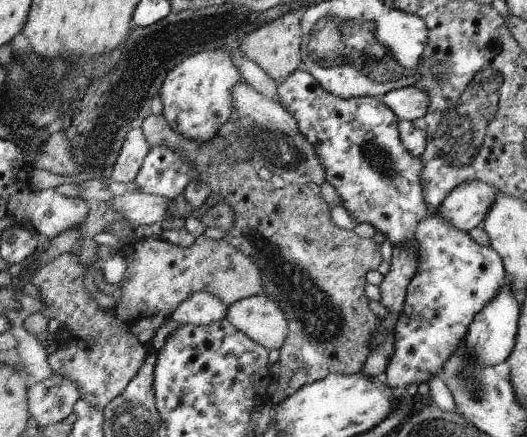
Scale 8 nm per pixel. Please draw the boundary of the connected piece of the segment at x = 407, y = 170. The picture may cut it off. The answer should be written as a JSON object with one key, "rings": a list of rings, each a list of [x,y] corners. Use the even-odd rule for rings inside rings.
{"rings":[[[305,68],[297,70],[289,77],[284,79],[285,83],[277,85],[277,95],[279,100],[283,101],[283,107],[296,119],[297,127],[300,132],[306,137],[306,140],[310,145],[314,147],[318,160],[322,163],[325,170],[325,180],[330,182],[336,189],[336,192],[340,195],[342,206],[350,212],[351,216],[357,223],[368,223],[373,226],[378,232],[382,232],[385,236],[385,242],[388,240],[394,247],[406,247],[411,245],[417,249],[418,256],[418,270],[410,281],[407,290],[407,296],[405,297],[404,312],[402,312],[400,318],[397,320],[397,325],[393,335],[395,336],[394,350],[389,358],[385,373],[387,376],[387,386],[391,388],[406,388],[410,384],[424,384],[428,383],[428,380],[433,376],[441,376],[442,370],[445,369],[446,361],[449,361],[450,357],[453,357],[454,353],[462,346],[466,335],[469,332],[469,326],[473,324],[474,317],[485,309],[489,302],[494,300],[494,297],[501,293],[501,290],[506,284],[508,284],[507,274],[503,267],[503,260],[501,255],[497,253],[491,246],[480,246],[471,236],[469,231],[461,231],[458,227],[448,222],[438,211],[432,211],[429,207],[429,203],[425,201],[425,182],[421,178],[421,174],[425,170],[425,162],[423,158],[414,156],[408,149],[405,148],[404,143],[401,141],[400,135],[400,120],[395,115],[386,103],[383,103],[381,99],[374,97],[358,97],[341,99],[340,97],[328,92],[318,81],[314,78],[313,74],[310,74]]]}

